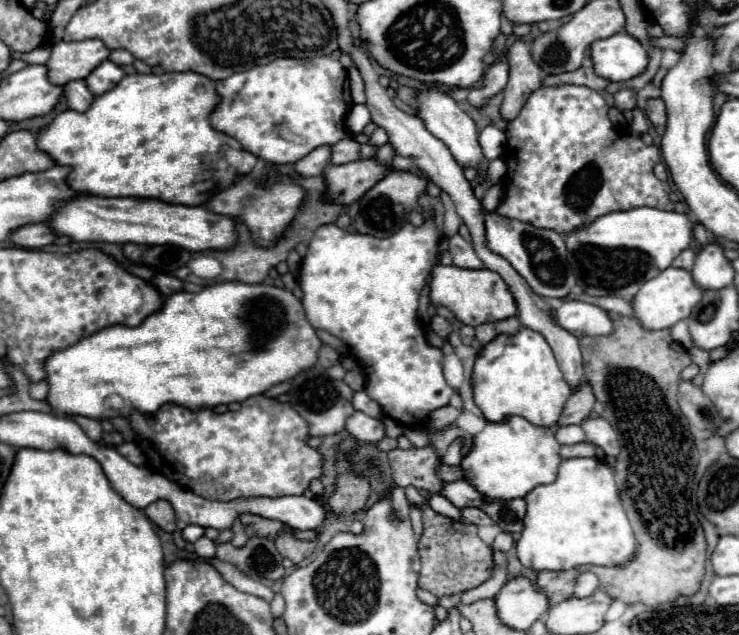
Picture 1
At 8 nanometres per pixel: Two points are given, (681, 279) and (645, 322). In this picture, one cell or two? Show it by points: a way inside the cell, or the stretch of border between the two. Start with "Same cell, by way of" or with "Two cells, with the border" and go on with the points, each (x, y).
Same cell, by way of (662, 301)

